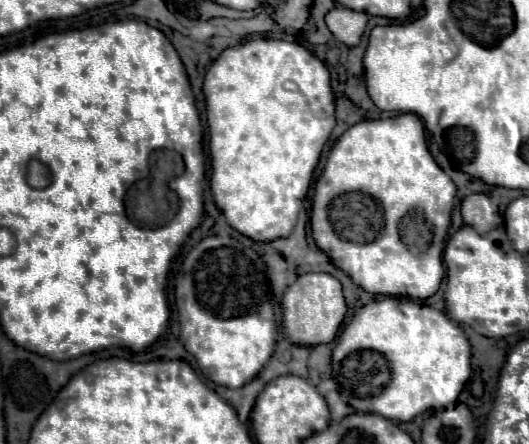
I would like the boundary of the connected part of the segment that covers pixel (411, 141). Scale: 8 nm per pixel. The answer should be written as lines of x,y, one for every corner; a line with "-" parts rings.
400,114
386,120
362,120
350,126
330,150
326,166
313,185
312,238
316,246
330,256
334,266
346,272
358,286
372,294
410,296
420,300
430,298
439,289
444,277
442,255
451,223
456,186
432,158
424,136
424,124
416,114

